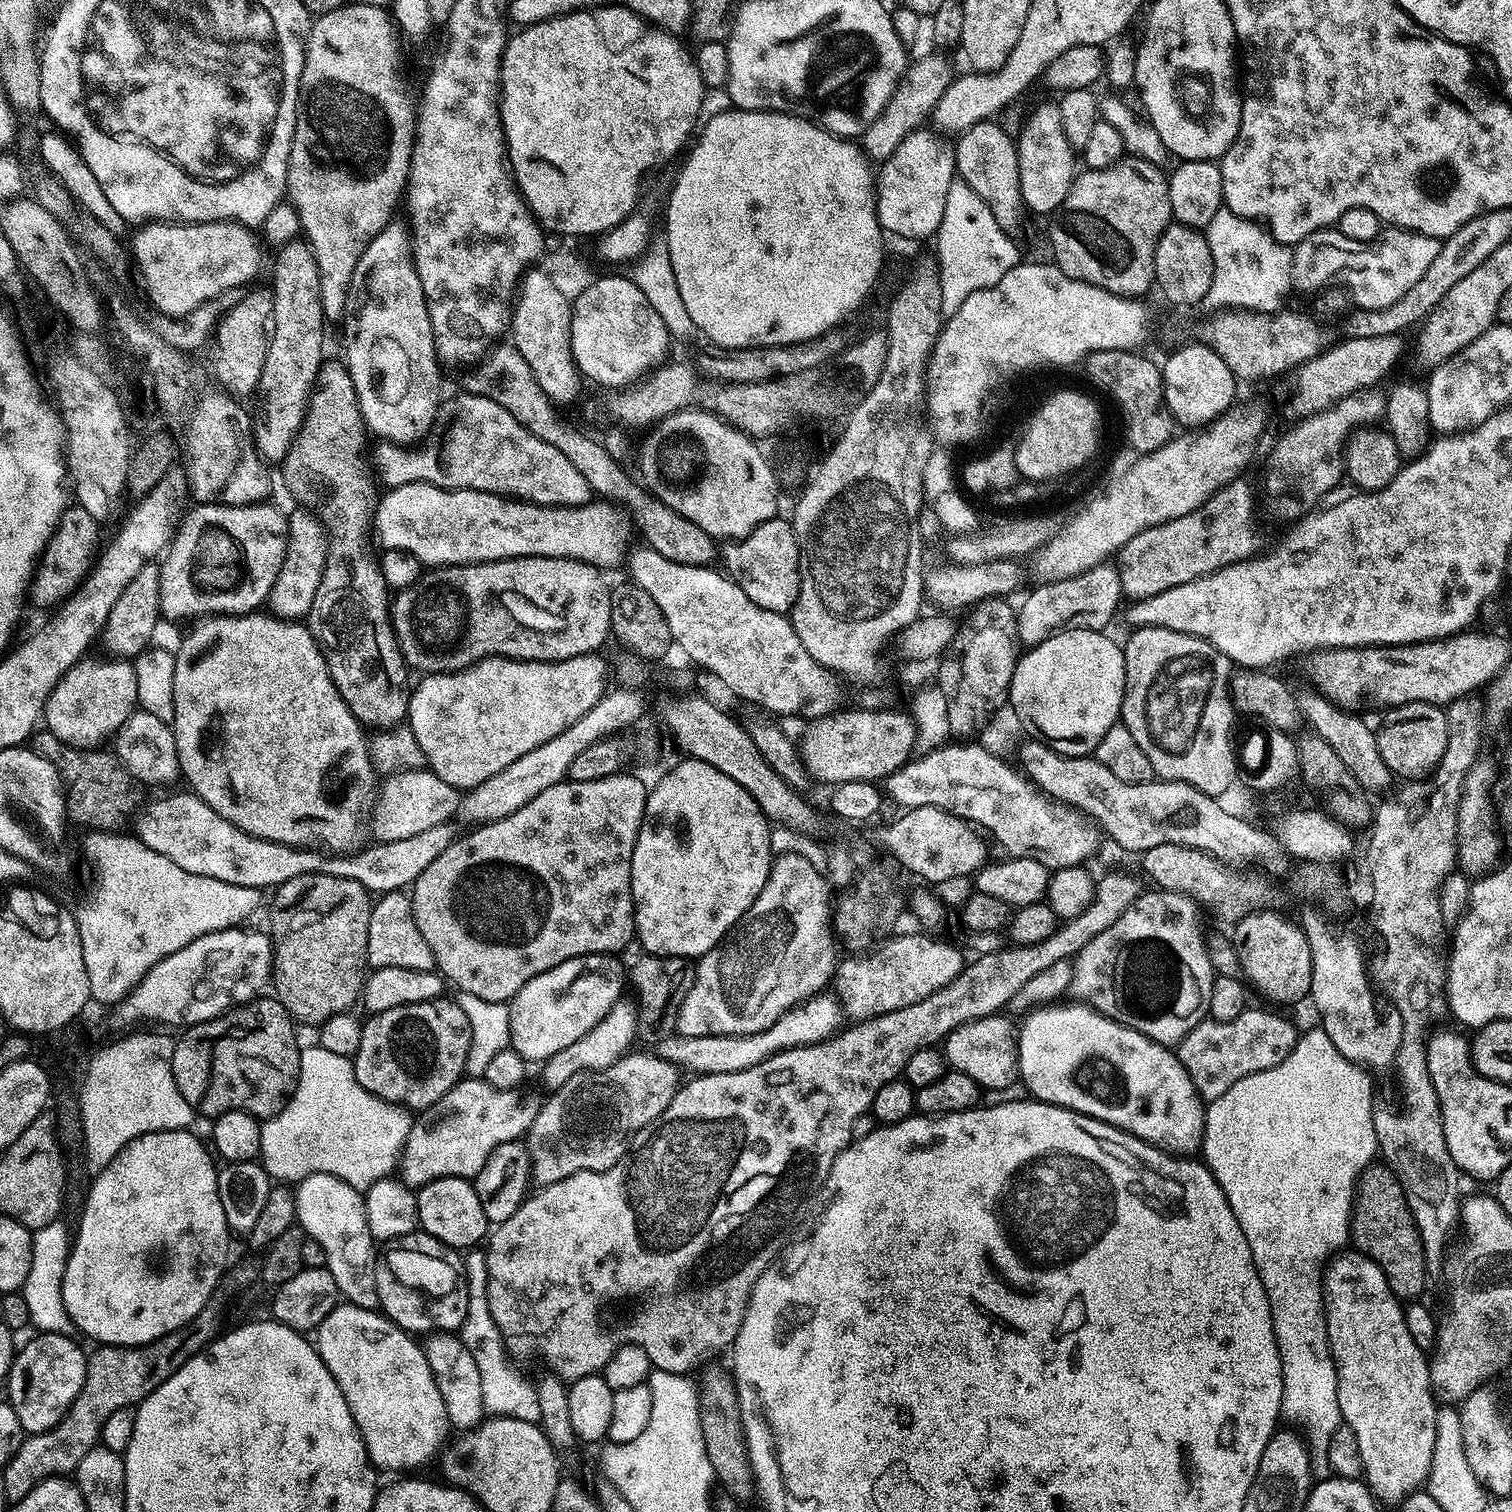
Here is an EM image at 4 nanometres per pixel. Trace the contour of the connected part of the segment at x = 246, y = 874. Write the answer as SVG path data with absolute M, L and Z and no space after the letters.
M184 790L181 796L168 796L165 800L156 800L153 804L146 804L135 813L134 835L137 840L150 846L150 850L158 850L158 854L170 858L170 862L174 862L174 866L182 866L182 870L186 870L190 874L218 878L222 882L230 882L234 886L250 886L261 890L267 890L267 888L272 890L285 884L290 878L298 878L302 874L317 872L318 874L330 874L334 878L350 878L363 886L369 894L399 892L415 884L423 870L426 870L430 863L434 862L434 859L438 858L438 855L442 854L443 850L452 845L457 837L463 835L464 832L464 826L459 821L461 819L453 818L446 823L438 823L437 826L430 826L429 829L422 830L414 838L376 842L373 848L366 846L353 854L325 854L320 850L291 848L278 842L254 838L238 826L226 822L215 810L206 806L206 802L202 802L199 796L188 790Z

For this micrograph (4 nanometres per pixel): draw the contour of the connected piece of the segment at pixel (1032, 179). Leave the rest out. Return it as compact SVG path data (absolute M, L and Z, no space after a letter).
M1059 103L1042 105L1037 110L1036 117L1027 121L1016 140L1016 153L1025 209L1029 213L1055 213L1070 194L1072 183L1078 175L1078 152L1068 141L1066 130L1062 128Z

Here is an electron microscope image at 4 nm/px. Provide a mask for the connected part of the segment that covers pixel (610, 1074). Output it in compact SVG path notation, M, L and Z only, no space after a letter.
M629 1051L605 1069L574 1074L565 1085L551 1093L549 1100L545 1099L541 1103L538 1114L526 1133L526 1147L532 1157L532 1172L537 1185L553 1184L562 1178L570 1178L570 1174L601 1172L614 1166L623 1156L628 1155L633 1143L632 1135L640 1131L643 1133L660 1117L662 1110L670 1106L678 1087L677 1065L663 1055L655 1056L652 1053L655 1051L636 1051Z

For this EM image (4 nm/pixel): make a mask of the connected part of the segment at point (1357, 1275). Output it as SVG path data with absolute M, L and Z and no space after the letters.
M1345 1251L1325 1269L1324 1317L1328 1327L1328 1344L1332 1347L1336 1363L1338 1410L1341 1421L1357 1438L1362 1479L1372 1492L1373 1499L1381 1505L1399 1506L1413 1493L1421 1491L1431 1474L1438 1400L1432 1390L1429 1357L1418 1350L1414 1338L1410 1338L1404 1308L1390 1290L1386 1274L1363 1252Z

